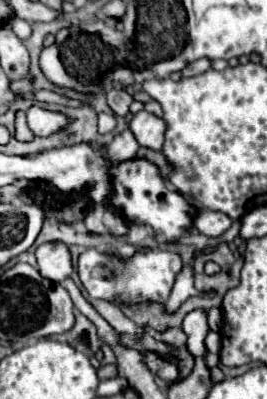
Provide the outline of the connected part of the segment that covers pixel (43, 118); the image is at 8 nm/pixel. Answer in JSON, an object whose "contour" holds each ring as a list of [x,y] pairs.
{"contour":[[[33,106],[27,112],[27,124],[29,124],[33,134],[49,136],[51,132],[65,130],[69,124],[69,118],[61,112],[49,112],[49,110],[43,110],[39,106]]]}

